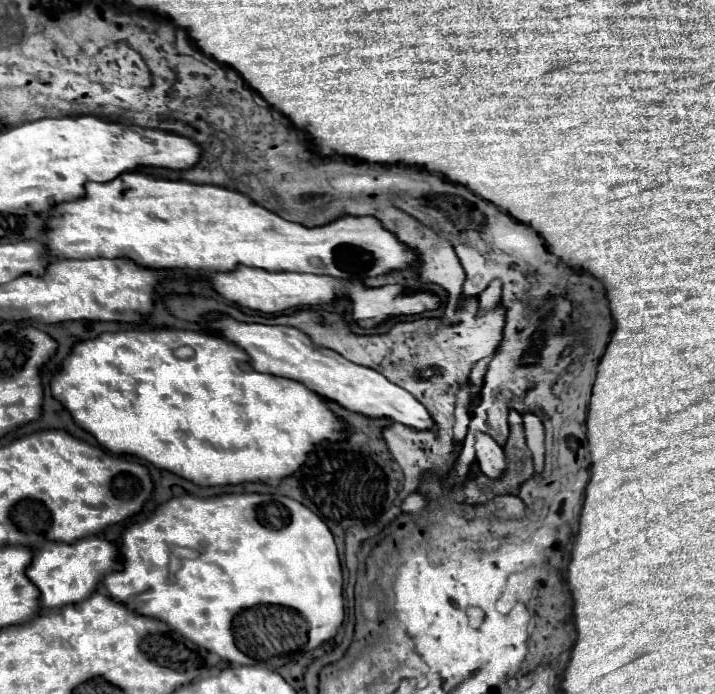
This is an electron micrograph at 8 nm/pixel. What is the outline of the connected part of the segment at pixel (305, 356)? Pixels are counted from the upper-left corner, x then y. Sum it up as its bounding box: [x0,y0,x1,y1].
[210,316,434,432]

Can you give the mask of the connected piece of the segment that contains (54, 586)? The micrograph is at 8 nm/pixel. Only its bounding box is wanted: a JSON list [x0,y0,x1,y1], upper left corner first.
[28,538,120,608]

